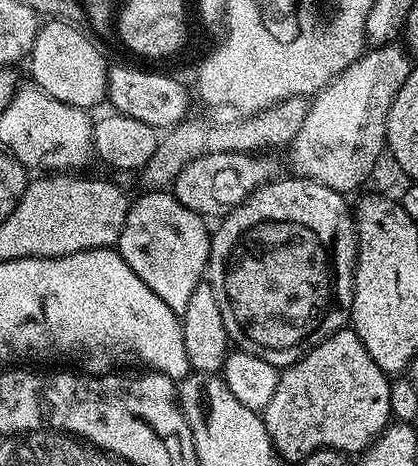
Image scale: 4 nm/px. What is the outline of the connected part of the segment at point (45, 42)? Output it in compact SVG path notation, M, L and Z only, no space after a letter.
M47 20L32 43L28 64L30 77L34 80L31 82L37 88L52 95L52 99L60 99L60 103L90 111L93 105L106 101L108 61L102 58L101 51L80 30L77 24Z

